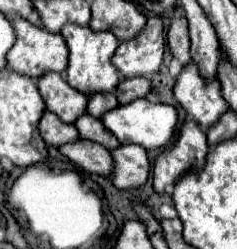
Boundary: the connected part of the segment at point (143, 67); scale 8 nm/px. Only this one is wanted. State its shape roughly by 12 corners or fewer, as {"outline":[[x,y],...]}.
{"outline":[[151,16],[113,56],[123,78],[151,78],[165,52],[163,20]]}

